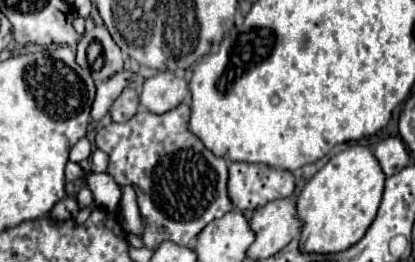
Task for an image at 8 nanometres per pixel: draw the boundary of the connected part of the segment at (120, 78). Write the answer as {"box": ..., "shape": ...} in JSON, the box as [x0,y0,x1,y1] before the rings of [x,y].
{"box":[91,72,131,122],"shape":[[[117,72],[115,76],[111,76],[109,80],[105,80],[103,84],[97,86],[97,96],[91,106],[91,118],[95,122],[99,122],[109,112],[113,100],[123,92],[123,88],[129,84],[129,80],[131,80],[129,72]]]}

